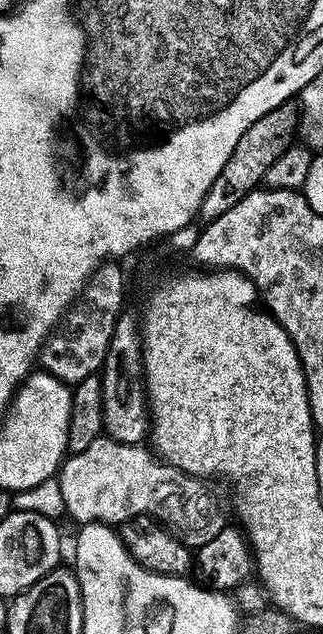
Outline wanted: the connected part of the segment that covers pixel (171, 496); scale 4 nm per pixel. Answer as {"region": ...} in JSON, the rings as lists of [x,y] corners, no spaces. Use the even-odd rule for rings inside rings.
{"region":[[[104,436],[96,440],[96,444],[88,448],[88,452],[67,457],[62,463],[60,483],[63,488],[66,514],[74,517],[78,524],[101,524],[118,528],[123,522],[133,518],[157,518],[189,550],[195,552],[204,548],[204,544],[212,544],[212,540],[216,540],[216,536],[220,536],[228,528],[226,514],[222,511],[217,496],[206,487],[209,485],[201,478],[191,478],[174,466],[166,465],[145,445],[116,444]]]}

